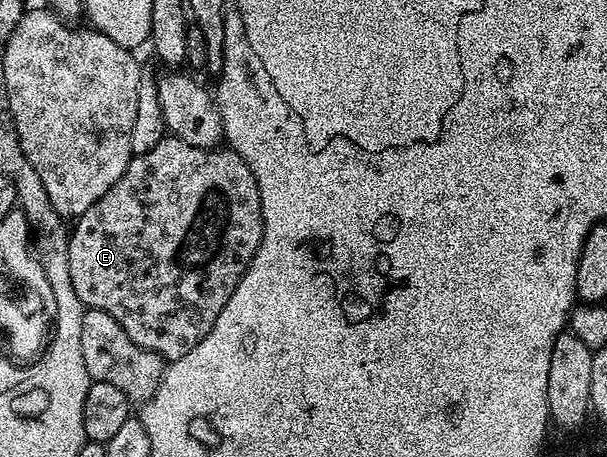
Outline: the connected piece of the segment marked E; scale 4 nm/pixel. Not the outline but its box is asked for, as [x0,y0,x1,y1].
[67,137,262,361]

